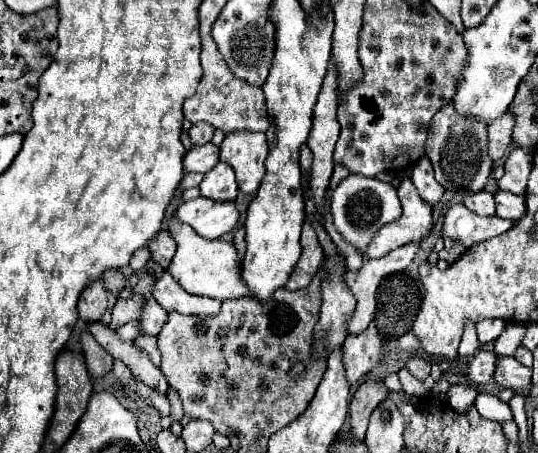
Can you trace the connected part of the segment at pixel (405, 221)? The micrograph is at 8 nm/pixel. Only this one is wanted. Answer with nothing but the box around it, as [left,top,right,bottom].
[364,177,432,257]

